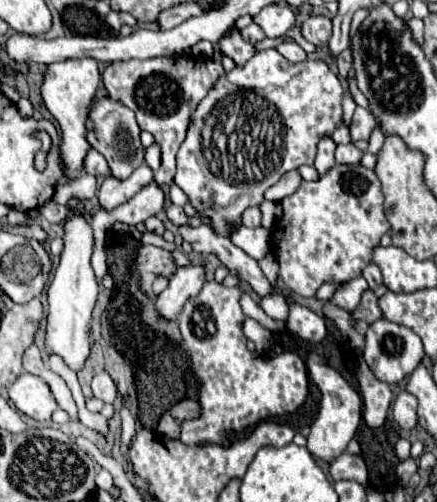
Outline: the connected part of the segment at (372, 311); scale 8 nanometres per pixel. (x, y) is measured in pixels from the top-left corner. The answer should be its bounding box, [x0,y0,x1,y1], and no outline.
[354,290,382,324]

